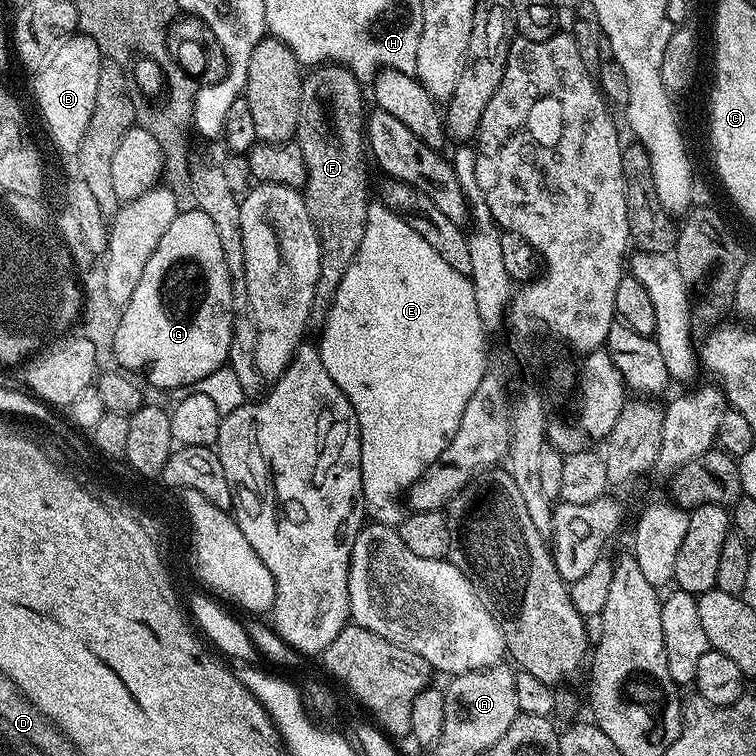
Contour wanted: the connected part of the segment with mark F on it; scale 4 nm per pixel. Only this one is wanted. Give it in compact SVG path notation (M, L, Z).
M327 62L309 72L312 73L304 76L302 98L298 102L294 142L302 150L302 158L306 162L306 182L302 193L320 239L320 265L312 311L317 317L324 318L329 304L336 298L342 274L346 274L354 254L358 254L358 246L362 246L362 234L366 234L366 214L370 203L366 107L360 93L361 81L347 66Z

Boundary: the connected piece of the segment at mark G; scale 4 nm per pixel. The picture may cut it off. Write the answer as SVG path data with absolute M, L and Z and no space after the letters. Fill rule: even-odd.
M202 209L177 211L120 316L113 342L120 367L132 374L141 372L156 388L190 387L227 365L232 340L231 274L218 229Z

